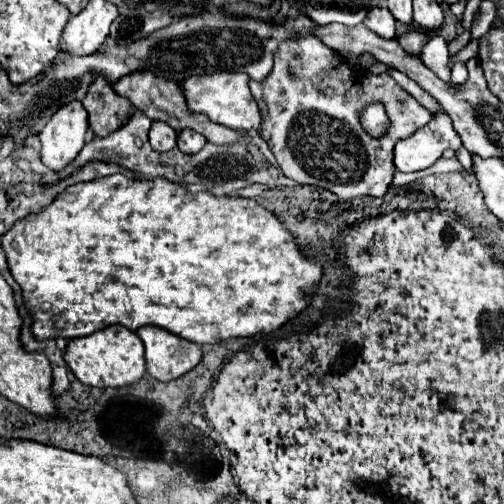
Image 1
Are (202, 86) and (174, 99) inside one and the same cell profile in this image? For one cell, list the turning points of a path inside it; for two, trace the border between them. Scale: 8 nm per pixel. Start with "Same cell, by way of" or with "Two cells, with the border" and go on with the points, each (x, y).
Two cells, with the border (180, 84), (186, 97), (188, 108), (191, 108), (192, 112), (204, 113), (216, 124), (222, 124), (222, 126), (231, 128), (233, 131), (247, 133)

